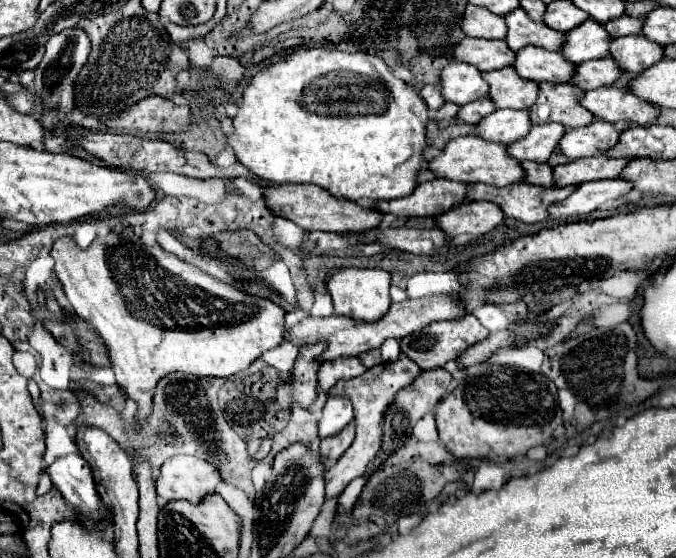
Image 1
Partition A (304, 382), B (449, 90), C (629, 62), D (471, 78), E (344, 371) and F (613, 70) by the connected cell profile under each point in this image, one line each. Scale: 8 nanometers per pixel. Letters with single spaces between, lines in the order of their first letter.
A
B D
C
E
F

